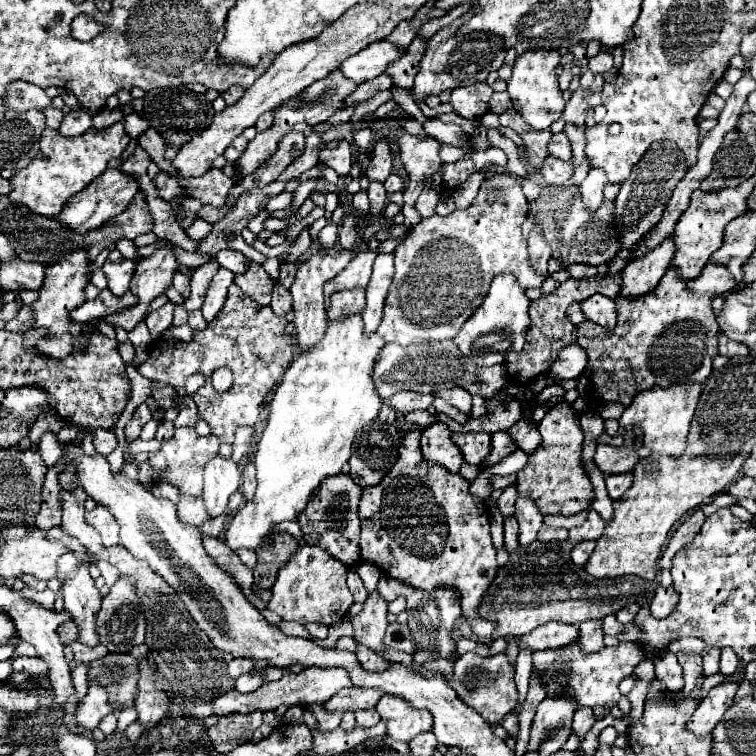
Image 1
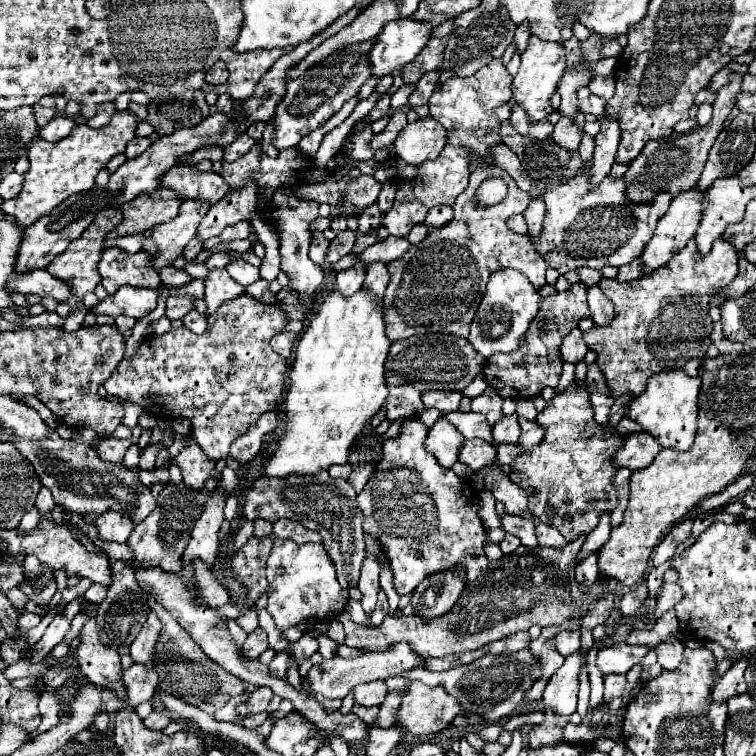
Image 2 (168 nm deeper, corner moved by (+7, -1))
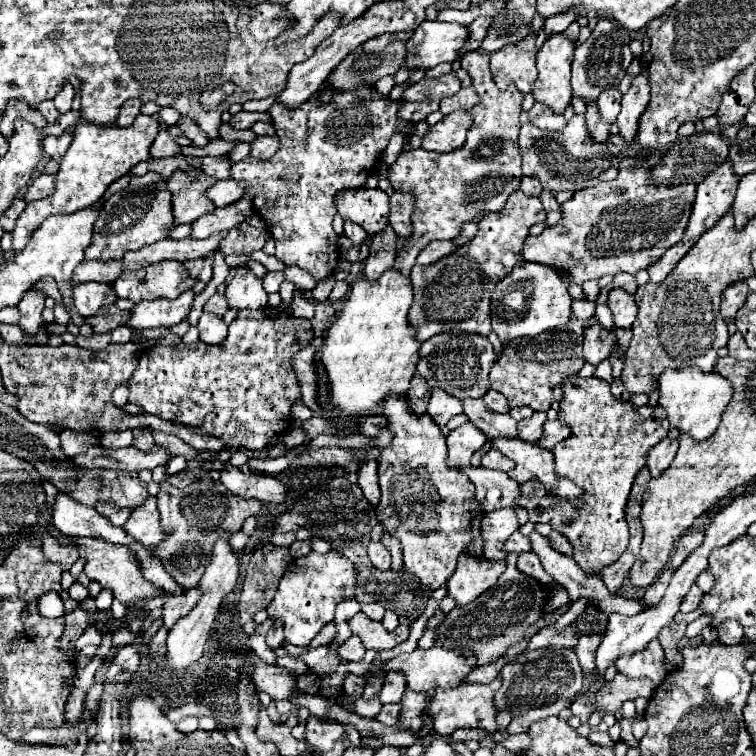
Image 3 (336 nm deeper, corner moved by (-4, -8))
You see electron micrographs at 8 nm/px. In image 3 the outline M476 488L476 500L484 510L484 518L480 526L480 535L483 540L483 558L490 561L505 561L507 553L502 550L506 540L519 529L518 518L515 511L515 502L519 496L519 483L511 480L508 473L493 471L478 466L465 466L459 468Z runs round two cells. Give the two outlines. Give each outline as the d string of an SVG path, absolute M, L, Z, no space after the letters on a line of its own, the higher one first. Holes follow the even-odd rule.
M478 466L459 468L476 488L476 500L484 510L490 513L499 508L513 507L519 496L519 483L511 480L508 473L493 471Z
M515 506L499 508L484 513L480 526L483 540L483 558L490 561L505 561L507 553L502 550L506 540L519 529Z

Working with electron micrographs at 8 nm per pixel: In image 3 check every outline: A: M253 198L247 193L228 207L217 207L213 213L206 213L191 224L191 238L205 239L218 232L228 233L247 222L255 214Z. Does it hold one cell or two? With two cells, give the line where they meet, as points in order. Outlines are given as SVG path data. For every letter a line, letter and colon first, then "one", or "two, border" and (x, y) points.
A: one

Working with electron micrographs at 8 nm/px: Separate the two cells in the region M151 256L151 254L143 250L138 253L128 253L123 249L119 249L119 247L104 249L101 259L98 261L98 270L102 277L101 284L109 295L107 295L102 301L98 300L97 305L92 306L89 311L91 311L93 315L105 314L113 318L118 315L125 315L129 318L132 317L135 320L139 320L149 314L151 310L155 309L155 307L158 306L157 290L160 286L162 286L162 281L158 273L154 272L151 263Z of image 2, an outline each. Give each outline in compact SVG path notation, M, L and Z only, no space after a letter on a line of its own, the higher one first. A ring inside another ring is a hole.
M119 247L106 248L98 261L102 286L109 295L124 286L158 289L161 278L154 272L151 254L146 251L128 253Z
M121 287L113 295L107 295L105 299L98 300L97 305L92 306L93 315L105 314L113 318L125 315L139 320L145 317L155 307L158 301L158 289L147 287Z

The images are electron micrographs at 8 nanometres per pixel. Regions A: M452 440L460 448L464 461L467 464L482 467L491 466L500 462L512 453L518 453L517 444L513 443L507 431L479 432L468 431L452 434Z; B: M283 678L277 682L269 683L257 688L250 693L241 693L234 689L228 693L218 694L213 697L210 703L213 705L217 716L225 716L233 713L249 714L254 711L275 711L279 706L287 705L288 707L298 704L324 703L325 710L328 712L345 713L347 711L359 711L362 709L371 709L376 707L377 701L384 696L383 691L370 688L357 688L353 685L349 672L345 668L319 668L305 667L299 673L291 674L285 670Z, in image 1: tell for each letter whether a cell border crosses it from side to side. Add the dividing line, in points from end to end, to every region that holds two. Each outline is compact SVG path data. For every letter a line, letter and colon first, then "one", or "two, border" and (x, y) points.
A: two, border (491, 435), (491, 450), (484, 461), (485, 464)
B: two, border (353, 686), (344, 687), (324, 703)

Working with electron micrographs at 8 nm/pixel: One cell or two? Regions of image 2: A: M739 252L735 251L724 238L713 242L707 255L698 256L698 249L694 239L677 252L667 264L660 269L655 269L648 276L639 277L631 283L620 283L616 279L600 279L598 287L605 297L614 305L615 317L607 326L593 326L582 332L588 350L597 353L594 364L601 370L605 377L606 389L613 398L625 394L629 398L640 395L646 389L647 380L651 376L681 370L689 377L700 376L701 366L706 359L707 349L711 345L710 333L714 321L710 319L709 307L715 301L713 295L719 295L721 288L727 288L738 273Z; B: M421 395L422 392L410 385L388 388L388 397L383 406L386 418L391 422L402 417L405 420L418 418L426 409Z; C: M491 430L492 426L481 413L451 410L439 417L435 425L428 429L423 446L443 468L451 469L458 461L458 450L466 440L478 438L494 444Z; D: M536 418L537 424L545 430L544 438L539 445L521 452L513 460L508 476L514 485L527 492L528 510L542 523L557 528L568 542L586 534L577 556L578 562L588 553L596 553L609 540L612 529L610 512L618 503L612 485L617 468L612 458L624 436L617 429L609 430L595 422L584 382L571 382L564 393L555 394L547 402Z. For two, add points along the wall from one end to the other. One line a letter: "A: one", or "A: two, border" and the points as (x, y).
A: one
B: one
C: two, border (441, 416), (451, 423), (466, 439)
D: two, border (609, 512), (606, 511), (586, 534)

